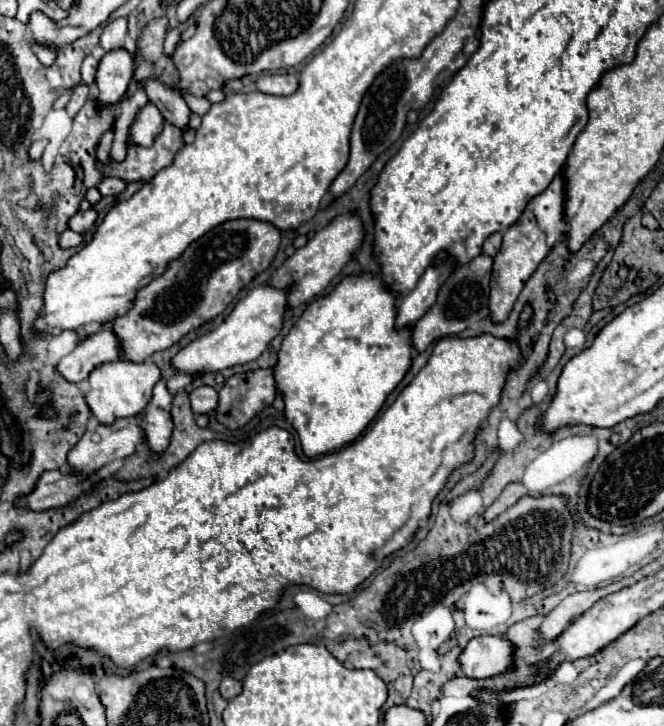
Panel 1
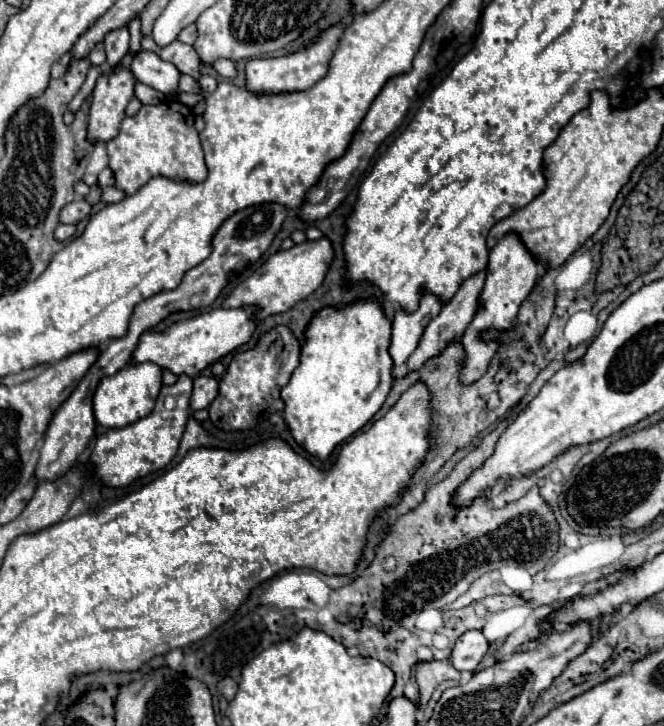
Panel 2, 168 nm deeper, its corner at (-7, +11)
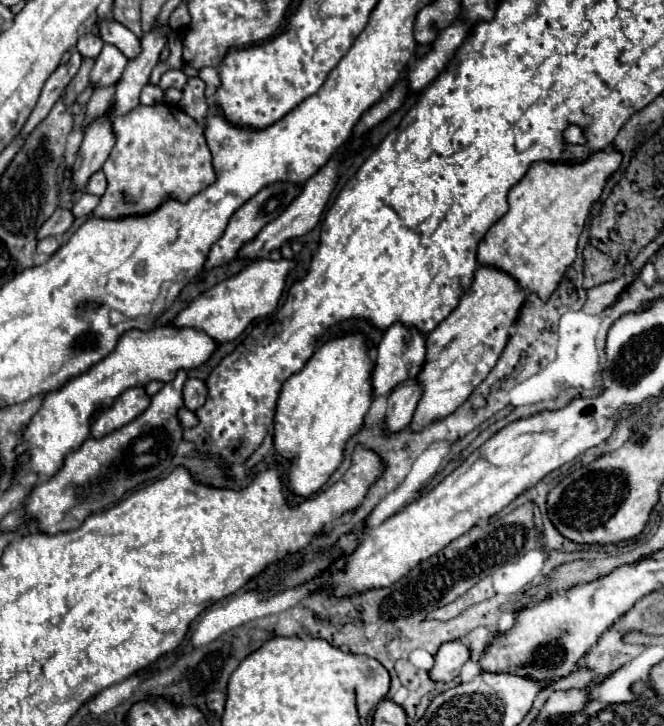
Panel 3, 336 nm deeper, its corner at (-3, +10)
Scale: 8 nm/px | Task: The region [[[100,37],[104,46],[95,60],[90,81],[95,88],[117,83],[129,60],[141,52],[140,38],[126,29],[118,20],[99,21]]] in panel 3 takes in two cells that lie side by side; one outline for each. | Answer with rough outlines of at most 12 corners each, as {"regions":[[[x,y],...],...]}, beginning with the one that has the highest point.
{"regions":[[[118,20],[99,21],[102,41],[128,60],[140,56],[140,38]],[[104,43],[90,75],[95,88],[117,83],[128,61]]]}

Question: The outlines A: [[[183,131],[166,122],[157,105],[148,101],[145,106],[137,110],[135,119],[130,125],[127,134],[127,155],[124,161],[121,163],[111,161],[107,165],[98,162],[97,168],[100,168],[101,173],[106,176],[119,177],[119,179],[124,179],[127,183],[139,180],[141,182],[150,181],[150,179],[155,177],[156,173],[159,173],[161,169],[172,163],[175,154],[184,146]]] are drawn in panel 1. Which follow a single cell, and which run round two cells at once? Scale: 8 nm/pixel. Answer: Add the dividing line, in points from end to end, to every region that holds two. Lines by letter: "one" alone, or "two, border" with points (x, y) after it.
A: two, border (165, 121), (162, 130), (150, 146), (141, 146), (128, 142)

